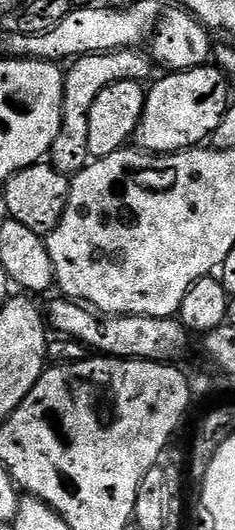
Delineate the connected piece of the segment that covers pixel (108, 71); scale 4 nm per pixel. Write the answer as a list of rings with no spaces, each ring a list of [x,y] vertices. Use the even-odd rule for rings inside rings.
[[[108,50],[105,54],[82,54],[67,67],[64,76],[64,103],[62,104],[62,128],[50,151],[50,165],[58,172],[75,176],[88,165],[88,137],[90,133],[90,104],[106,88],[115,82],[143,83],[144,77],[154,70],[153,63],[138,50]]]

